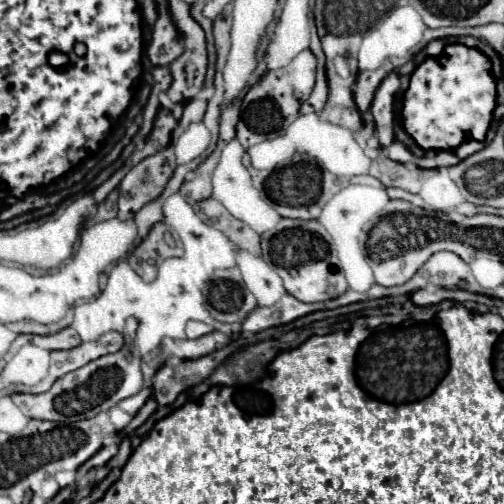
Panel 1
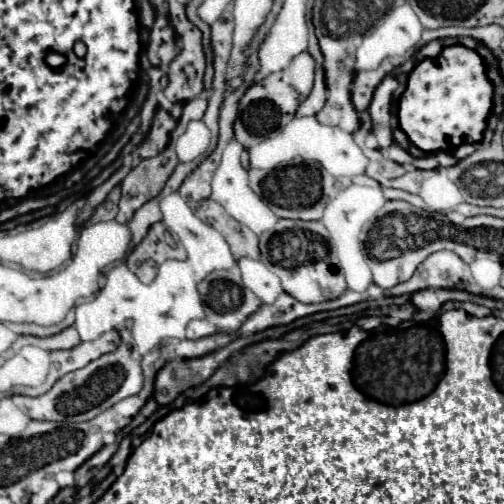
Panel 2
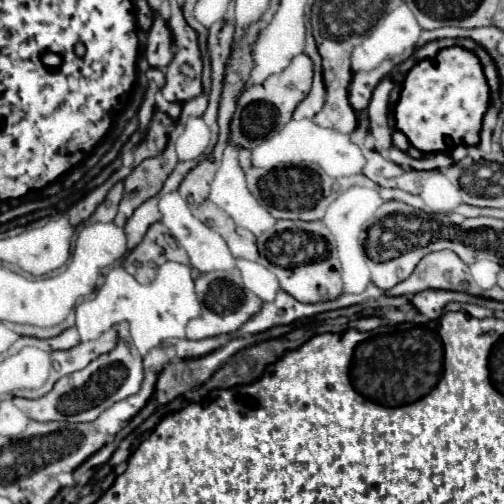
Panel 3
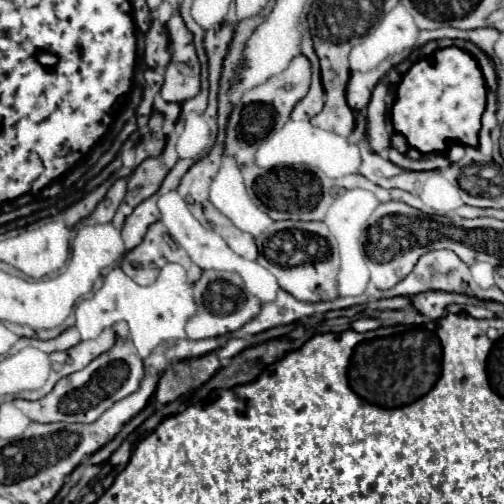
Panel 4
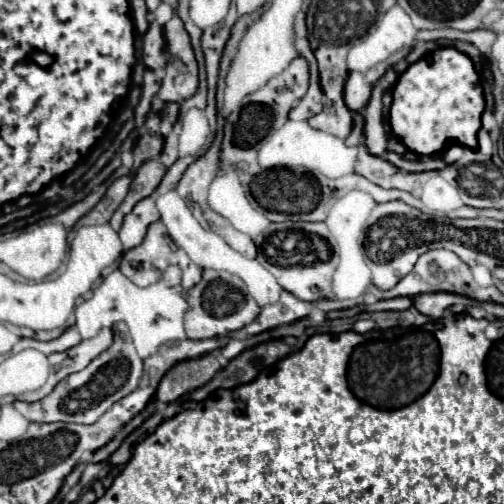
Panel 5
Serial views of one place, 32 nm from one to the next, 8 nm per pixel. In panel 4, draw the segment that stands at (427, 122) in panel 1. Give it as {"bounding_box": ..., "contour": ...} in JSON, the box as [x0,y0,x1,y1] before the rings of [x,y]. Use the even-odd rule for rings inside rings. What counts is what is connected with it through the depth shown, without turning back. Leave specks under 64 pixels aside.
{"bounding_box":[392,46,486,154],"contour":[[[456,46],[436,50],[434,56],[426,56],[418,60],[402,78],[396,94],[396,102],[392,106],[392,122],[396,132],[402,132],[408,144],[424,154],[440,152],[446,154],[452,146],[478,146],[478,132],[480,132],[480,118],[486,110],[486,82],[482,70],[472,54],[460,50]]]}

